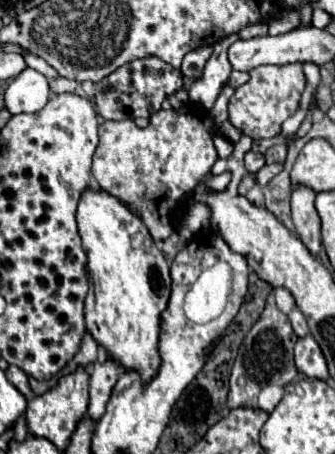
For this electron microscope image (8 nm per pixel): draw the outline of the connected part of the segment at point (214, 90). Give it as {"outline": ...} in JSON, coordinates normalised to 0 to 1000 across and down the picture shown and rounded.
{"outline":[[[690,75],[678,84],[666,84],[660,93],[648,93],[636,101],[636,119],[612,141],[606,163],[570,185],[564,194],[564,211],[570,225],[606,233],[615,242],[636,236],[648,211],[660,207],[660,198],[678,189],[684,172],[690,172],[690,141],[678,128],[678,106],[707,88],[707,75]]]}

